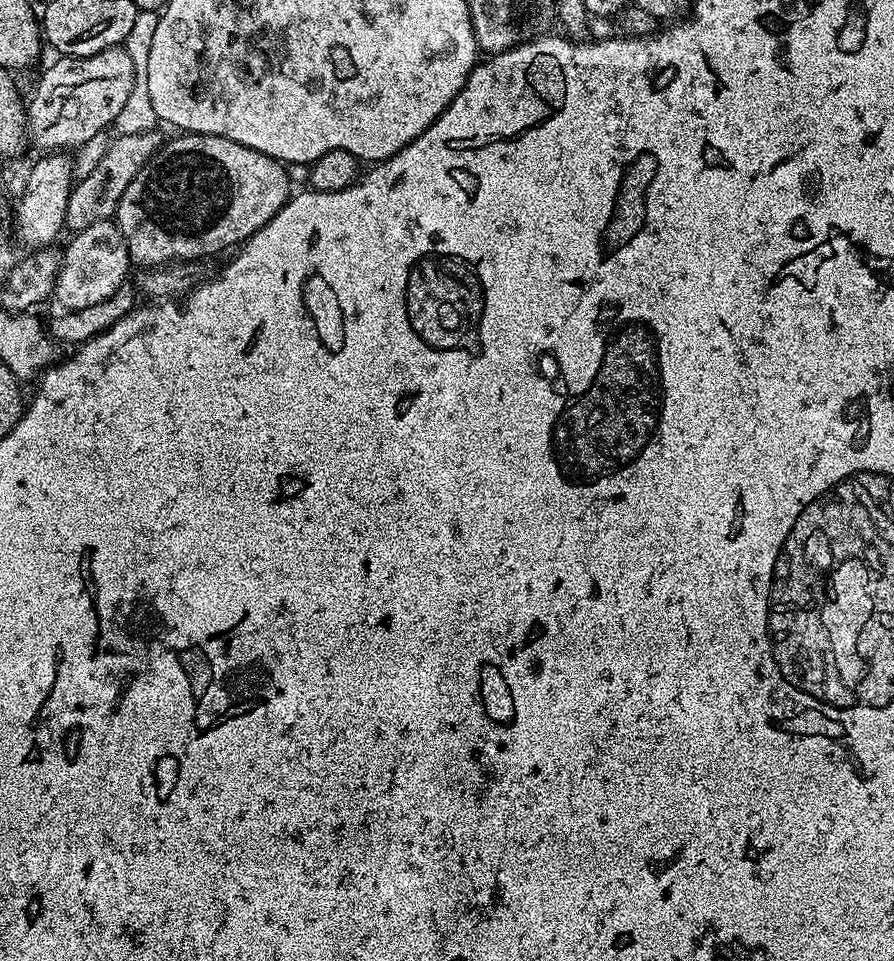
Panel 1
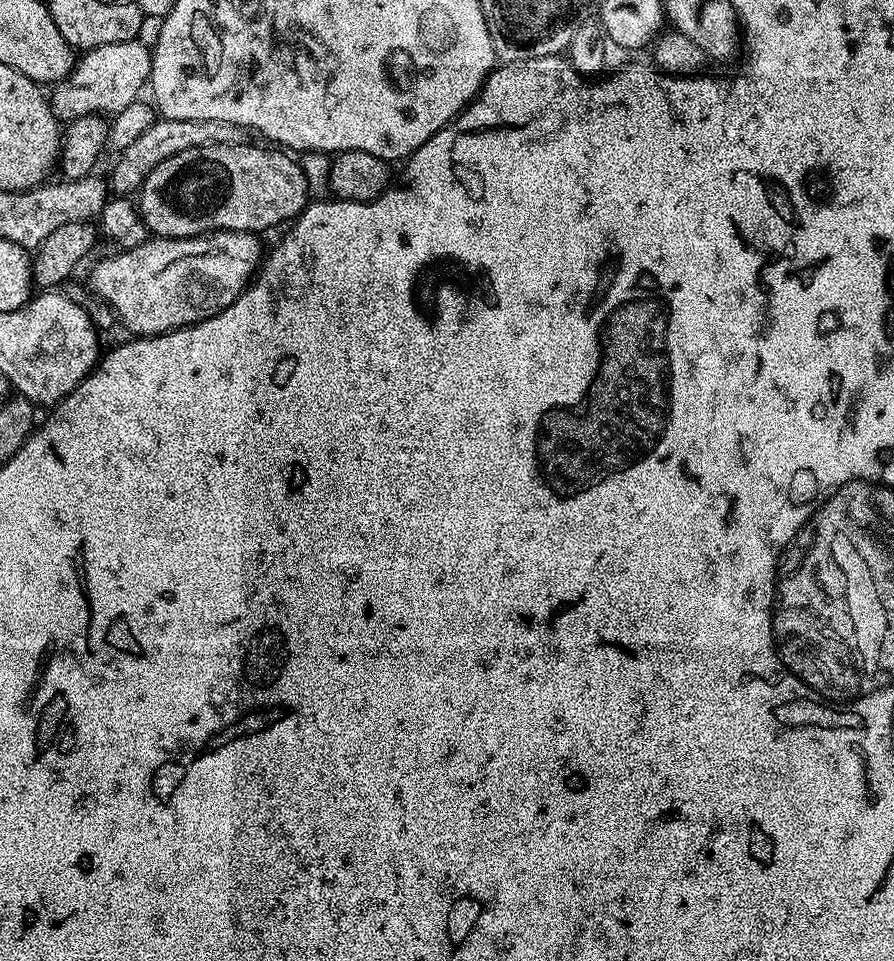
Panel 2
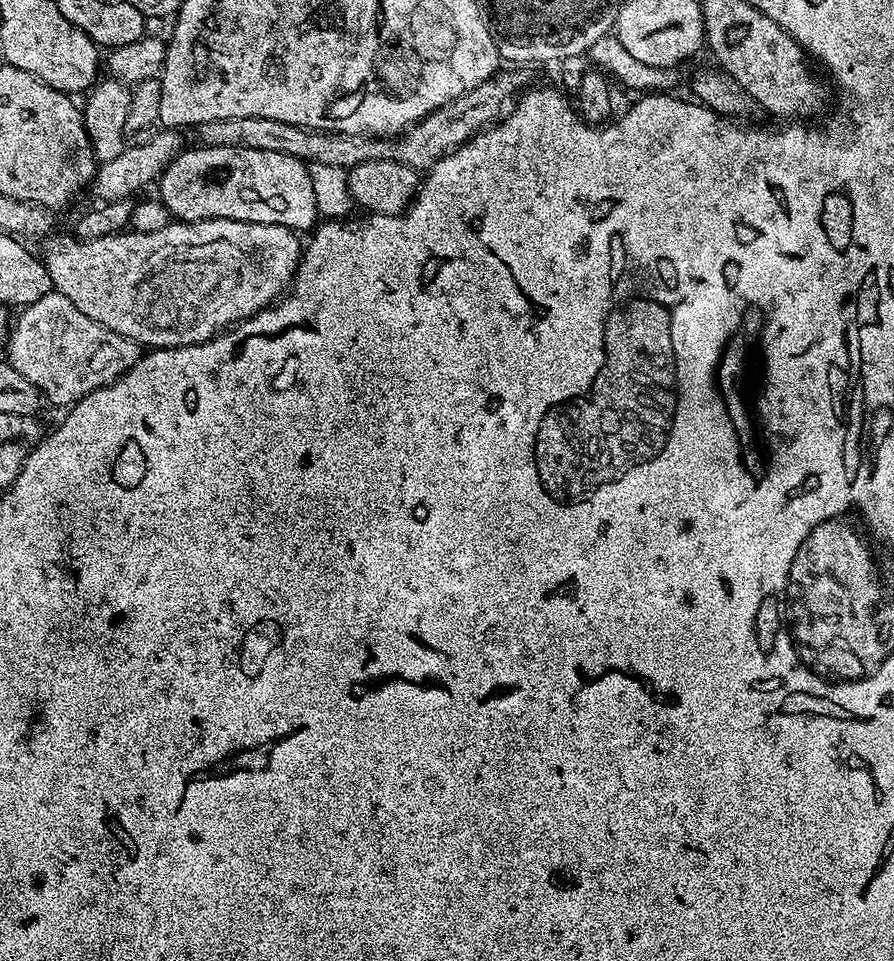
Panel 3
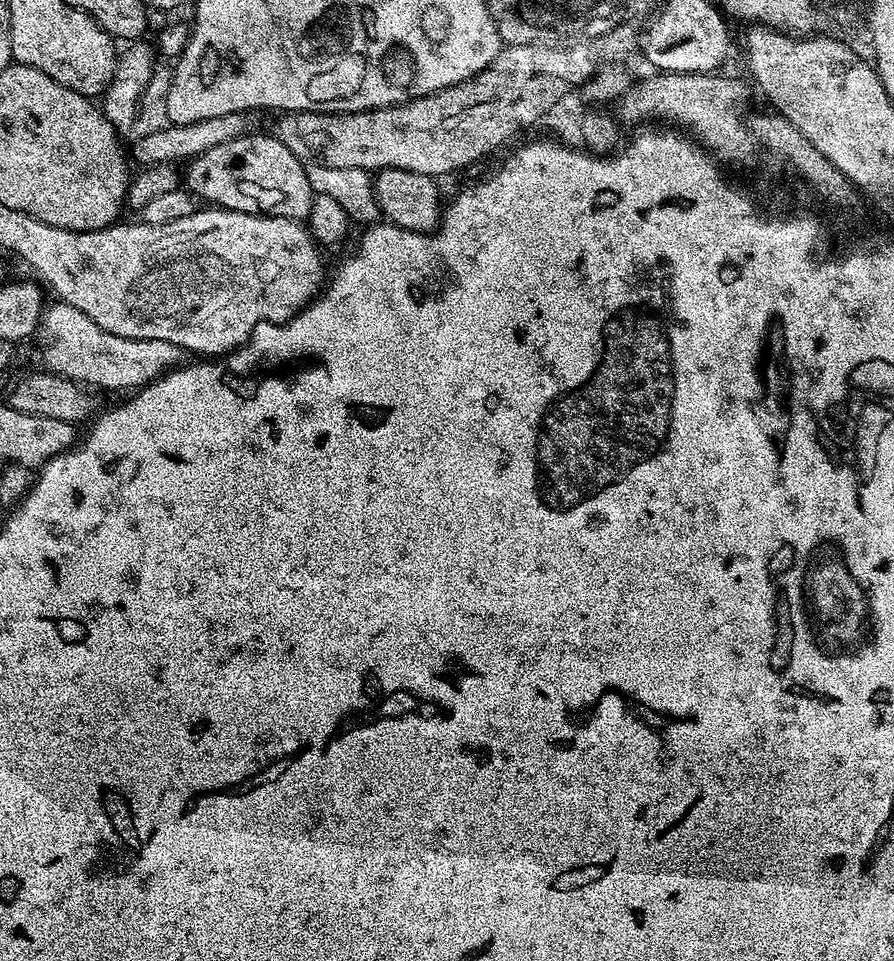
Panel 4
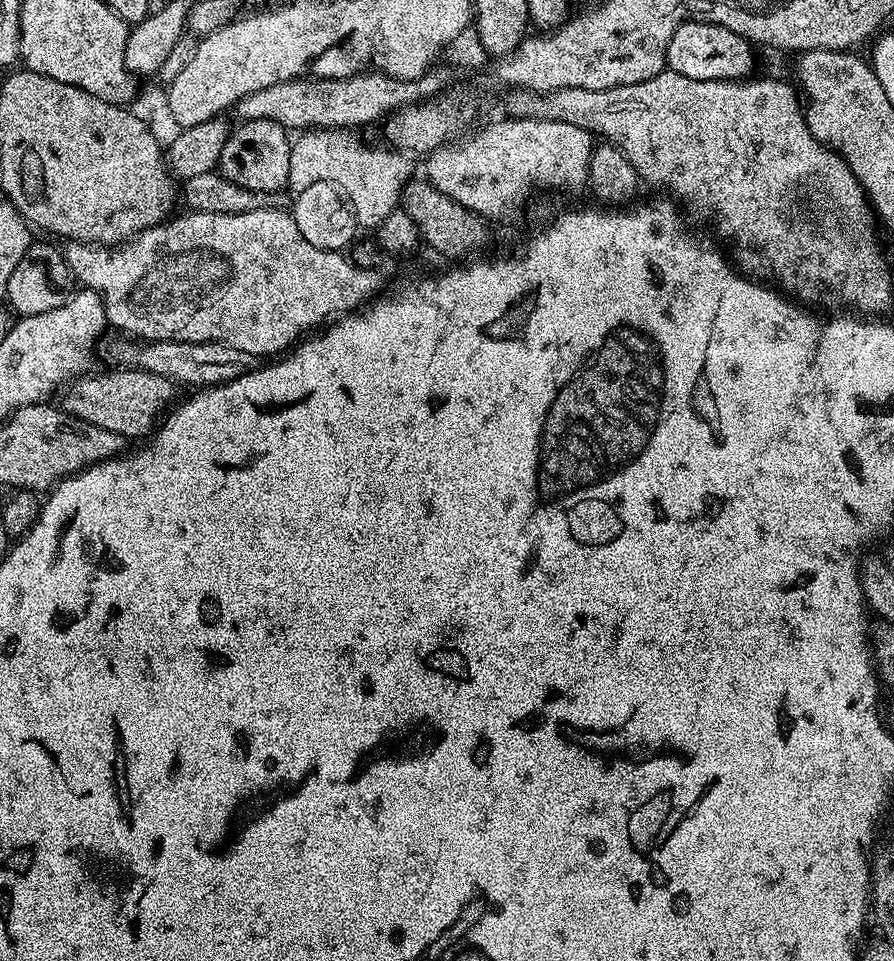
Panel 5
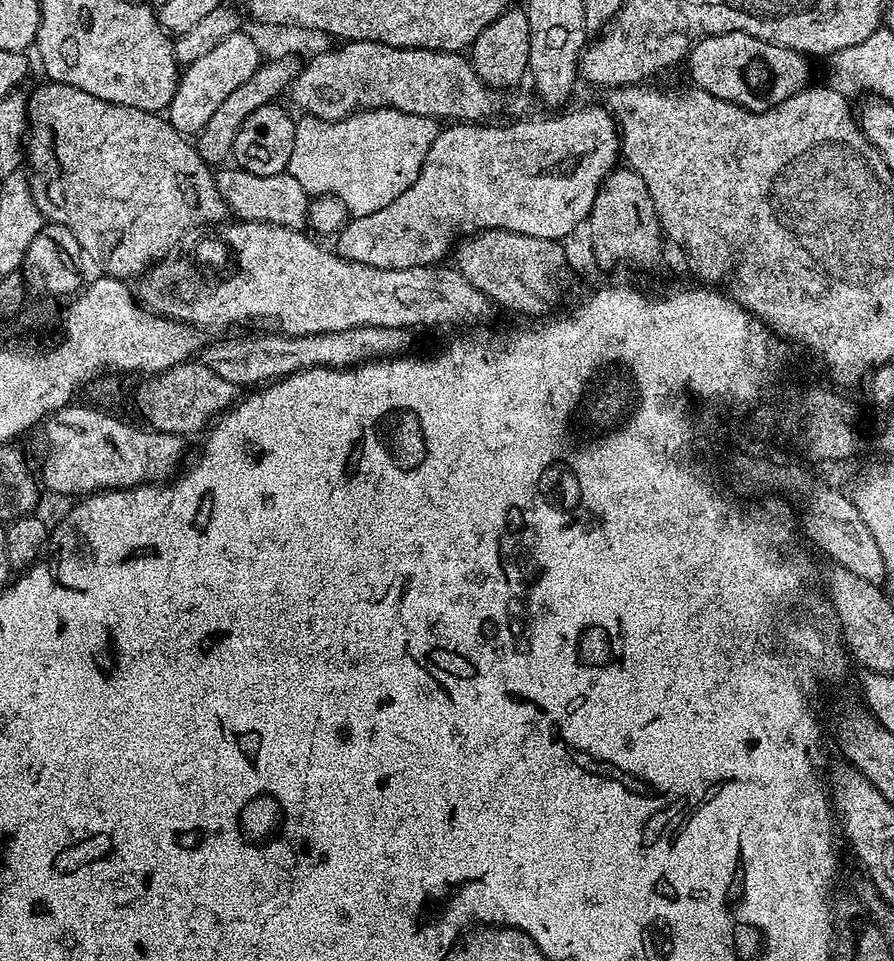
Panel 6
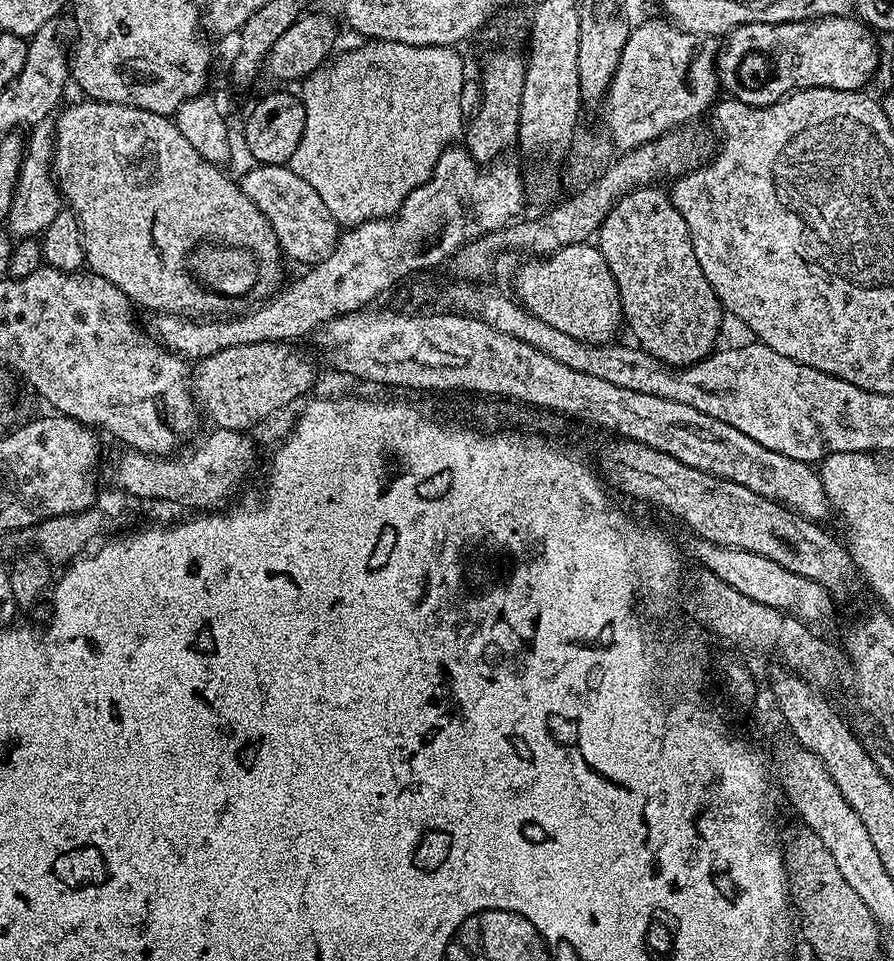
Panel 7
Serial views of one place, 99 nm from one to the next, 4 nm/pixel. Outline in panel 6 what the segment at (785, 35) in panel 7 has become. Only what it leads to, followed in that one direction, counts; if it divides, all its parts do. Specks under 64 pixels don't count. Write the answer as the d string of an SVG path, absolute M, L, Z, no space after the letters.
M746 32L703 36L686 53L691 83L714 98L734 102L752 112L765 112L781 104L809 83L809 57L793 48L778 46Z

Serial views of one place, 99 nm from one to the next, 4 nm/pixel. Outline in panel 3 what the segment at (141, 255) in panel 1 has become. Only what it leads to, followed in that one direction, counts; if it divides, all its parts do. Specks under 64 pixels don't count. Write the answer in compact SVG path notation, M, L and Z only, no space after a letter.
M189 147L176 156L174 162L170 162L168 169L160 175L158 199L166 206L169 217L180 222L226 218L238 222L277 224L286 226L297 234L315 229L318 213L314 202L314 185L310 182L307 163L288 154L278 154L274 150L195 147Z

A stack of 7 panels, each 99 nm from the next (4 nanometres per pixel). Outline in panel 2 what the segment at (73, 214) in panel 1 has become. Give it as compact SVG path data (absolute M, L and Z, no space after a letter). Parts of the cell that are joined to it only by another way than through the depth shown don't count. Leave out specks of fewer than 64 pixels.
M156 118L145 132L138 133L121 150L120 157L112 168L112 180L110 176L111 191L120 198L139 193L150 170L154 170L158 162L166 162L166 158L174 158L174 154L182 154L182 150L194 150L202 146L238 146L249 143L249 140L249 133L234 122L214 122L194 118L170 118L169 120Z

